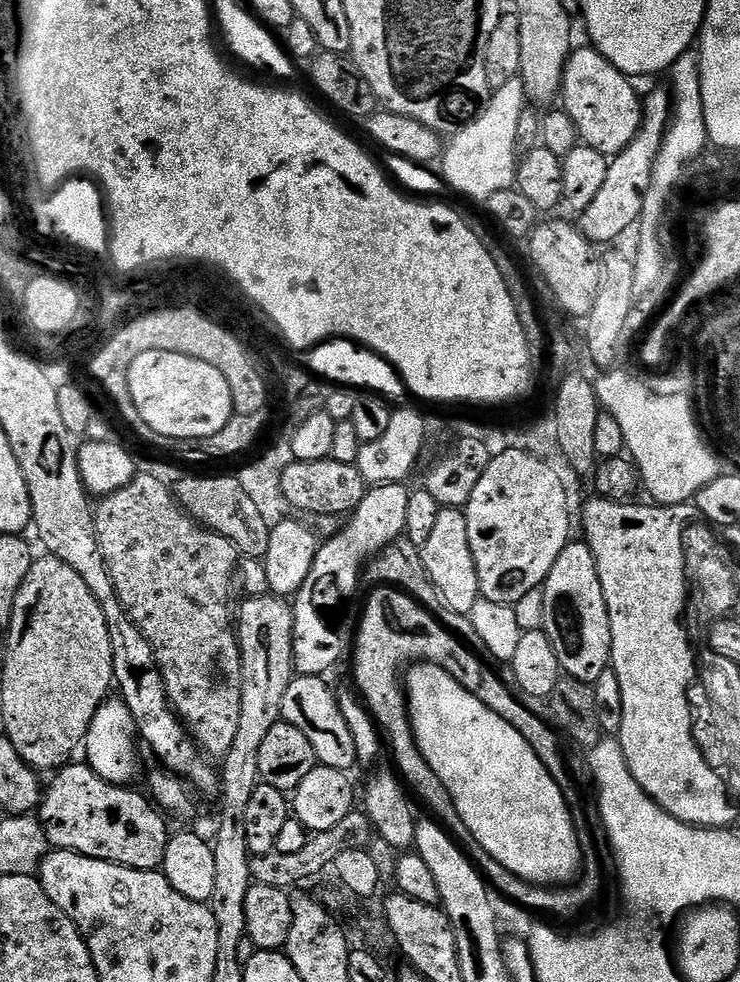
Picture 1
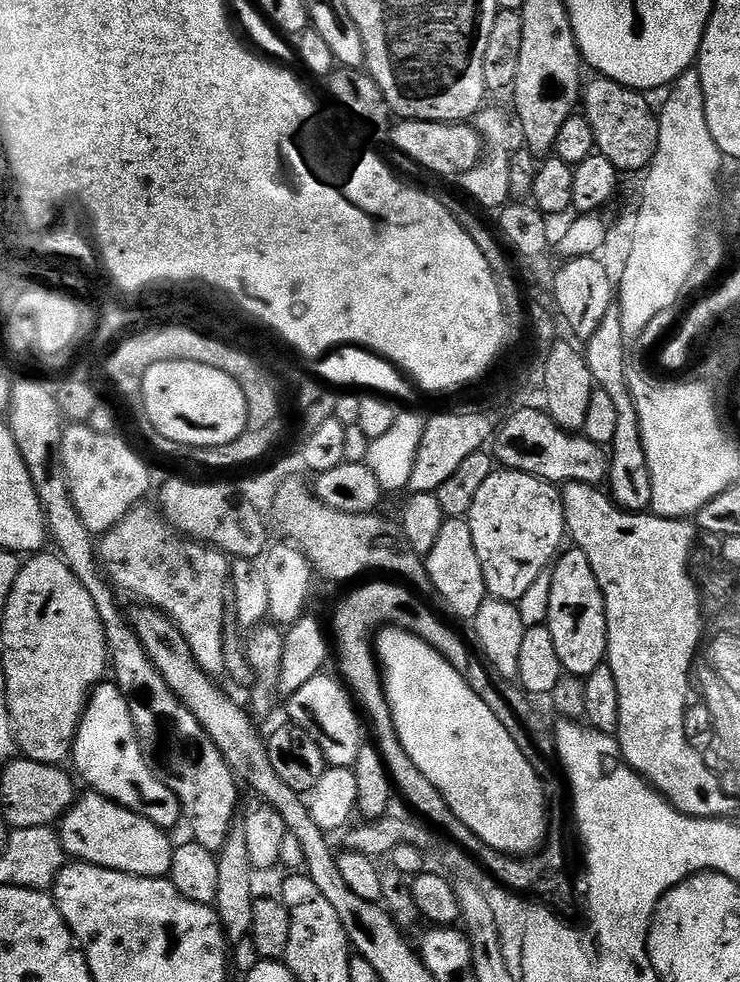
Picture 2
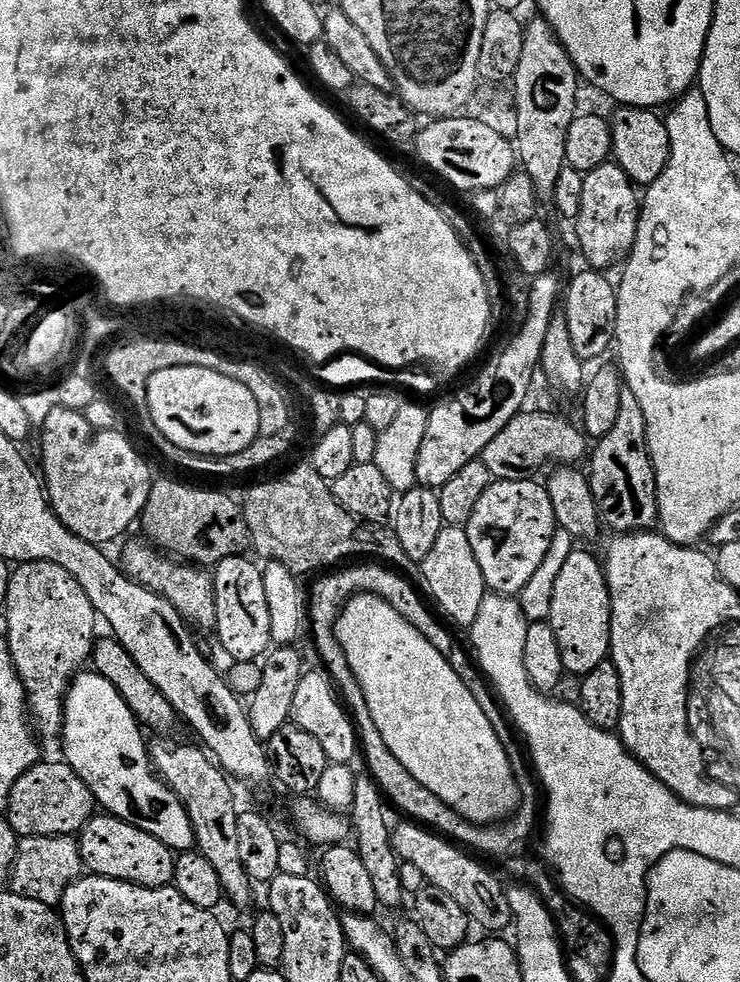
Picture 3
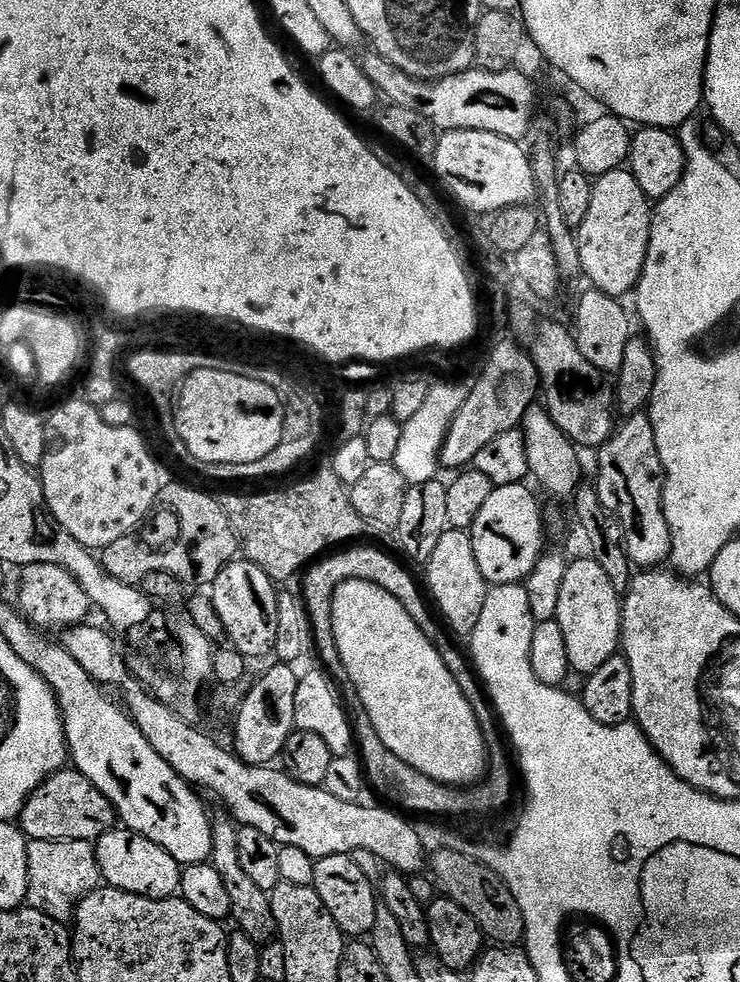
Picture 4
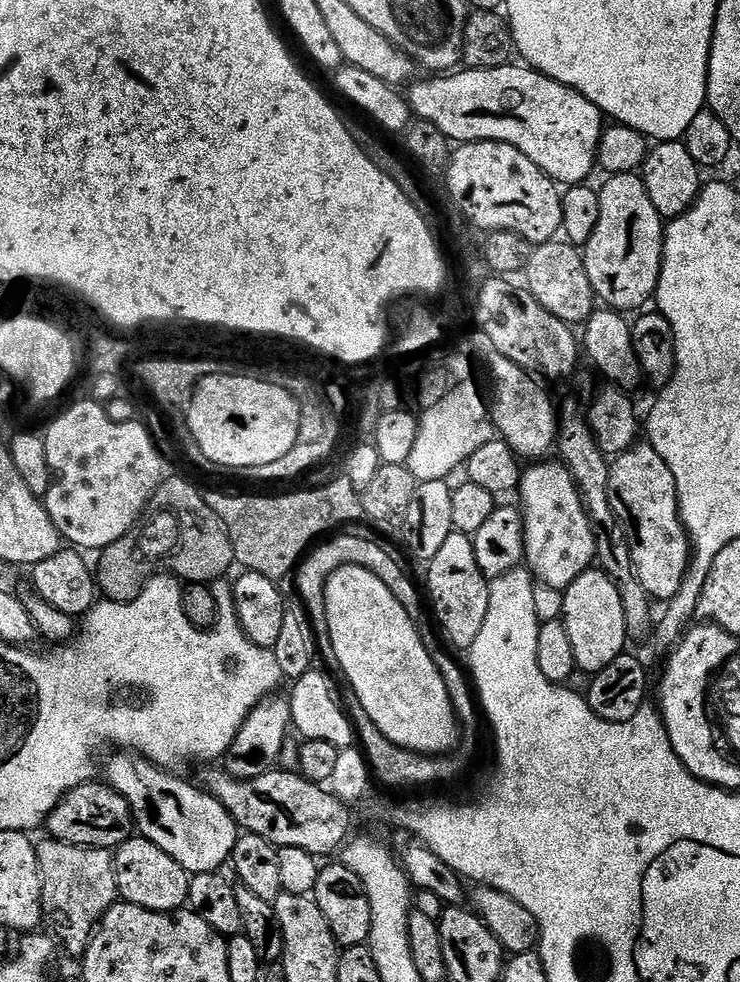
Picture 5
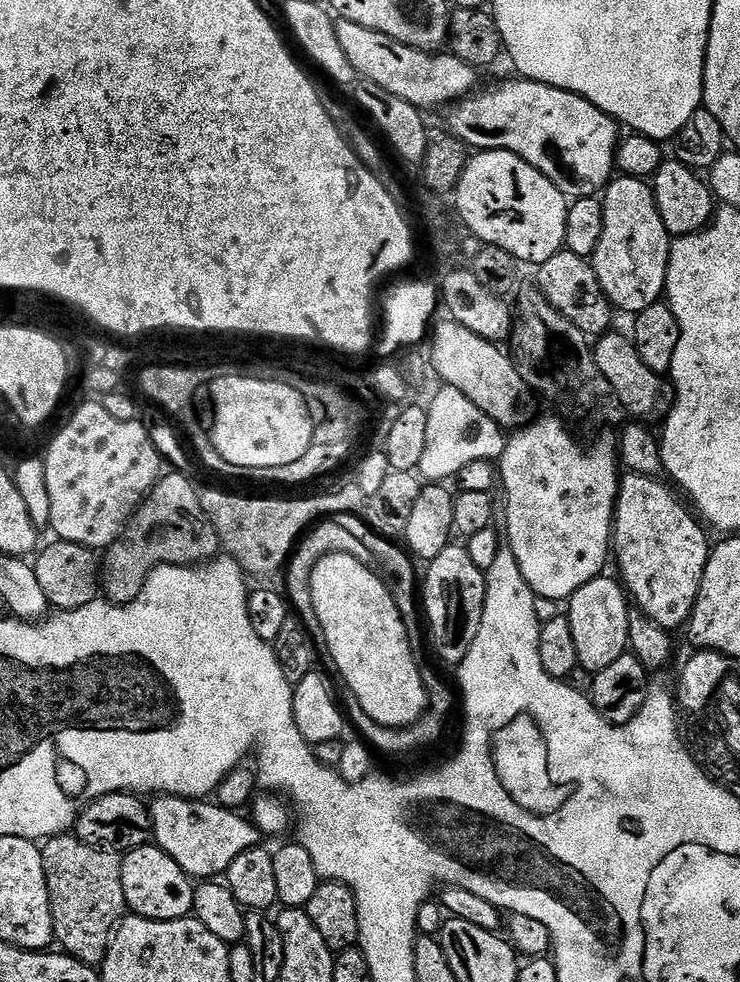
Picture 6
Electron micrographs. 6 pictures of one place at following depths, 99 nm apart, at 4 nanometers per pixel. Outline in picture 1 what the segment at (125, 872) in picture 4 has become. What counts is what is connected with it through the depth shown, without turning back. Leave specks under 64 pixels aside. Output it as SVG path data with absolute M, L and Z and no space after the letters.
M76 763L64 765L51 777L52 785L49 788L47 785L42 792L38 819L49 845L62 852L77 852L86 858L98 858L134 870L150 872L159 869L164 863L170 829L164 825L165 817L157 811L153 801L147 795L139 796L136 792L128 792L132 790L127 787L98 778L96 769L88 767L87 763Z

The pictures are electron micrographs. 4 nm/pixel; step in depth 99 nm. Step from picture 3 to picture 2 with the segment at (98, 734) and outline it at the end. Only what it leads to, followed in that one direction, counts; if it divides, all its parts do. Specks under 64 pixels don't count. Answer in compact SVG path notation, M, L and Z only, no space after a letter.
M101 682L91 691L77 726L71 762L76 767L75 775L80 780L84 779L89 784L87 787L99 796L120 804L165 830L172 830L176 823L181 823L178 798L154 775L144 760L134 722L130 718L130 706L126 706L126 698L116 689L115 683Z

